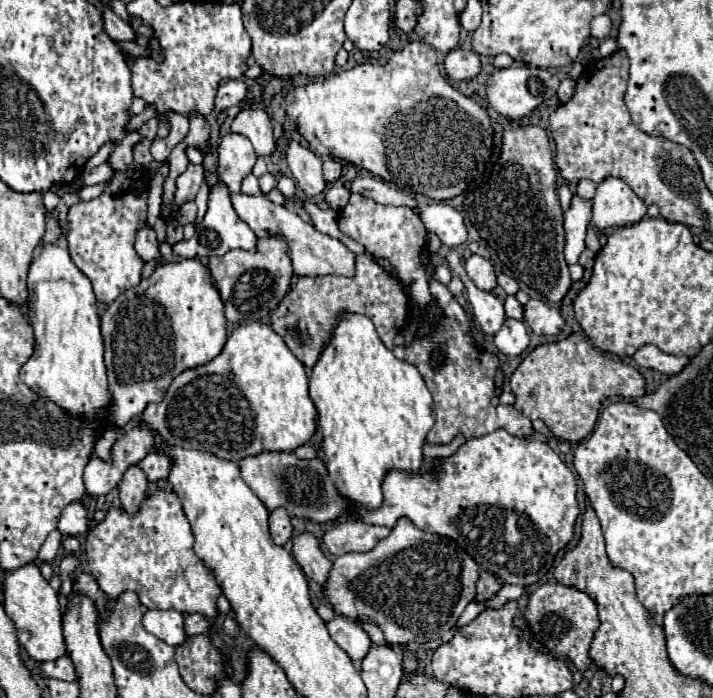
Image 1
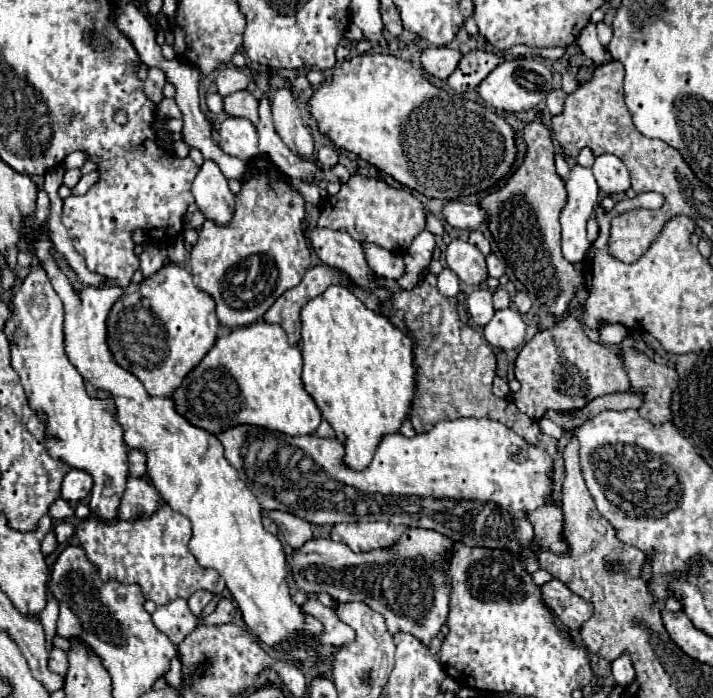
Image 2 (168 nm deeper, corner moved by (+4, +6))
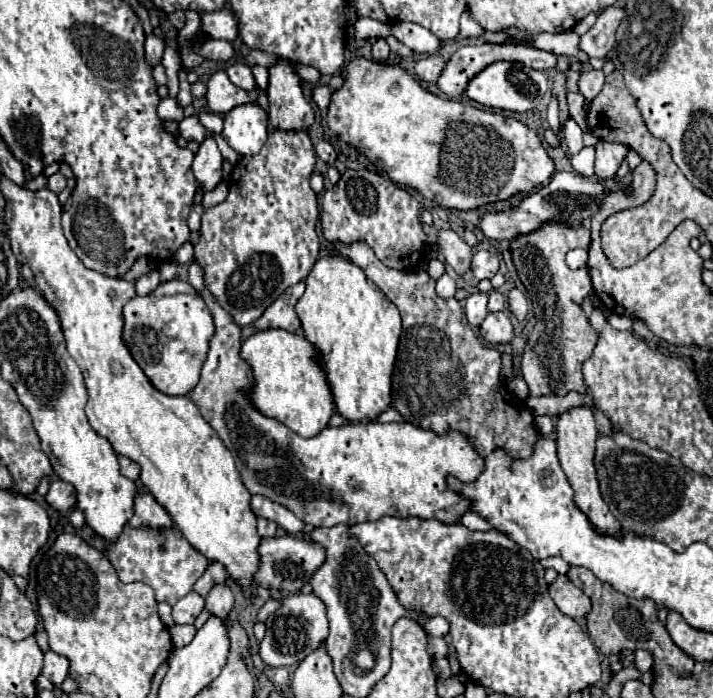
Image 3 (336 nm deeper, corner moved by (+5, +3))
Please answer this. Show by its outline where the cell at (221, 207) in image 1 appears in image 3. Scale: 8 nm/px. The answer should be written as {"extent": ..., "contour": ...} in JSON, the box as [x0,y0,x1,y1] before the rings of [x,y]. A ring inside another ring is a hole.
{"extent":[193,137,223,191],"contour":[[[205,137],[193,161],[193,173],[203,191],[211,191],[221,183],[221,165],[223,165],[223,157],[215,139]]]}

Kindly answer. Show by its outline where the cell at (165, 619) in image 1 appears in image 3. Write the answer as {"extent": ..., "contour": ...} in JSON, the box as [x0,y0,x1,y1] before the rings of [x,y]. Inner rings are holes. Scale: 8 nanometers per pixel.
{"extent":[173,591,205,625],"contour":[[[189,591],[183,599],[173,605],[173,621],[179,625],[193,625],[197,615],[205,609],[205,599],[195,591]]]}

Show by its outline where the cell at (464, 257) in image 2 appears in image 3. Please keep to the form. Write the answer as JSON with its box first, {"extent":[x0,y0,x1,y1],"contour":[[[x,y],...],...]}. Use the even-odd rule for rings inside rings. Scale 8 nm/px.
{"extent":[437,229,473,273],"contour":[[[439,229],[437,231],[437,245],[445,257],[445,261],[455,269],[455,273],[465,273],[471,265],[473,251],[471,247],[451,229]]]}

